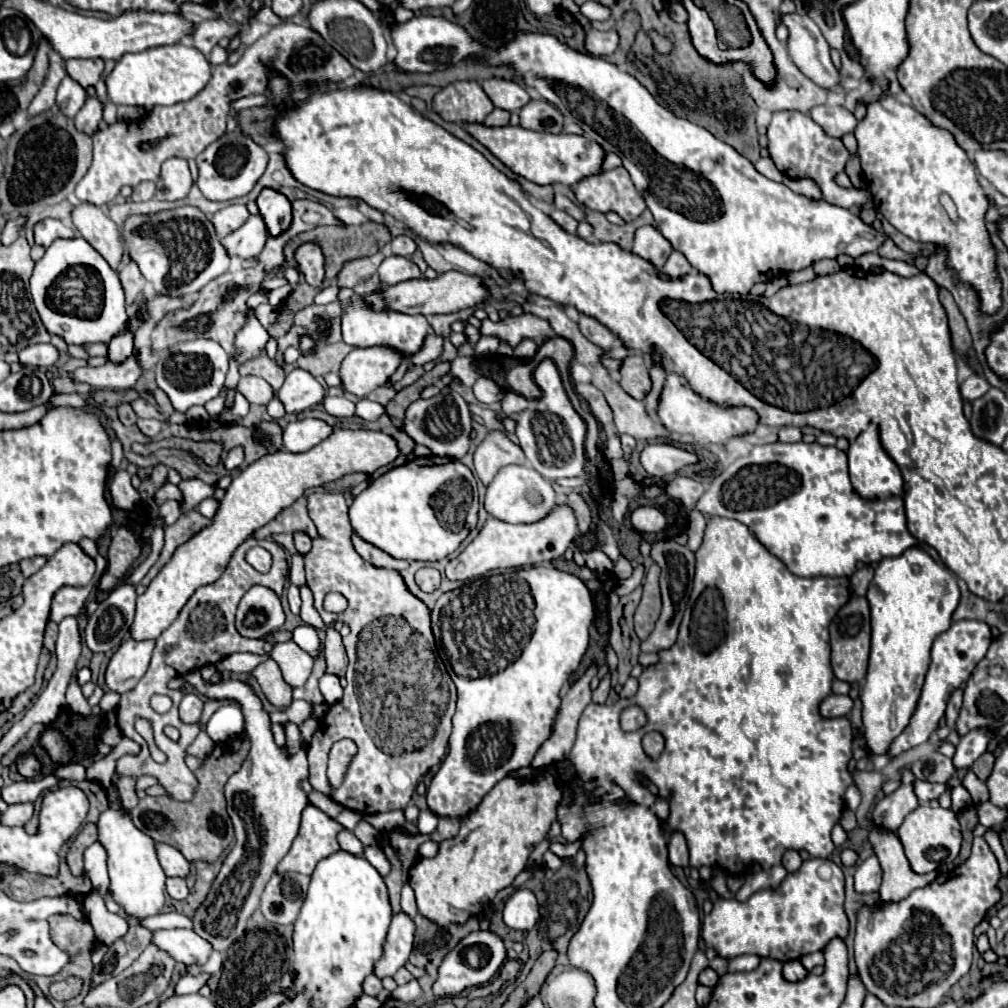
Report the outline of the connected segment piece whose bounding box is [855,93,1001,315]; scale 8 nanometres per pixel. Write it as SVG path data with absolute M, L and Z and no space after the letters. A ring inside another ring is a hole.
M881 93L877 103L867 107L867 117L855 127L855 137L859 143L857 157L861 161L863 177L871 191L875 207L885 215L885 219L899 229L903 235L915 241L931 241L937 245L949 247L949 267L957 271L957 277L965 283L971 283L981 295L981 309L985 313L995 313L1001 307L1001 281L995 271L995 249L991 247L989 233L985 229L983 215L989 209L989 201L983 185L979 183L979 173L971 165L965 151L957 145L953 135L945 129L935 127L927 117L917 113L913 107L899 103L891 95ZM949 193L957 207L957 221L951 221L943 209L939 195Z

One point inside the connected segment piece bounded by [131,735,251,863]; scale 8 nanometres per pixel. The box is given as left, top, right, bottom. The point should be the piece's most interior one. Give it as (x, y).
(201, 830)

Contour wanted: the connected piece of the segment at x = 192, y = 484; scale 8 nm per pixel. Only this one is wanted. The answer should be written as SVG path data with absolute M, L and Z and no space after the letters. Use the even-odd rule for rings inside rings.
M181 479L181 483L177 487L183 493L183 499L179 501L181 511L183 509L195 509L205 497L211 497L215 491L211 485L203 483L201 479Z

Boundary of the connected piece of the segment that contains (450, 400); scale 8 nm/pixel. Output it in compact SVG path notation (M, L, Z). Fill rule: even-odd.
M445 383L443 391L431 399L417 399L413 401L407 411L405 411L405 419L403 419L403 427L401 427L415 443L425 445L427 449L431 449L433 455L441 455L441 457L453 457L453 459L461 459L467 449L469 449L469 431L471 431L471 413L469 407L465 403L465 399L451 391L449 383Z

